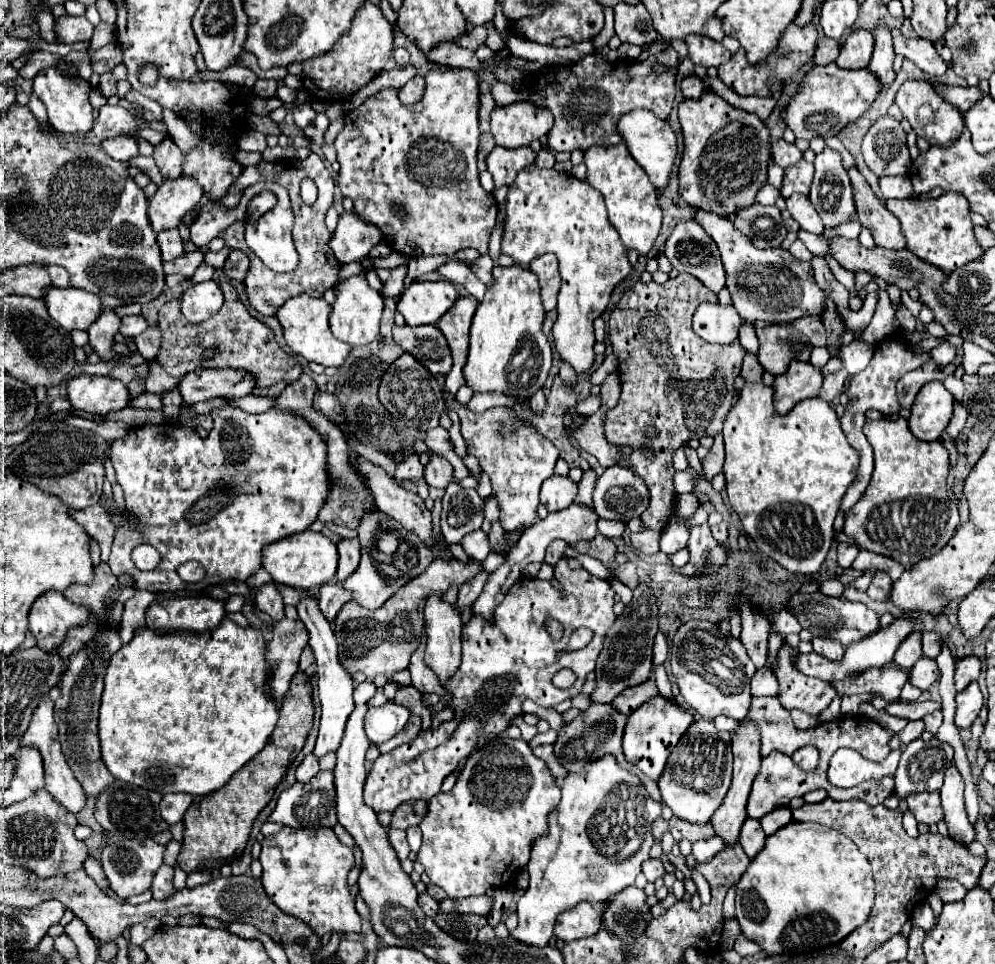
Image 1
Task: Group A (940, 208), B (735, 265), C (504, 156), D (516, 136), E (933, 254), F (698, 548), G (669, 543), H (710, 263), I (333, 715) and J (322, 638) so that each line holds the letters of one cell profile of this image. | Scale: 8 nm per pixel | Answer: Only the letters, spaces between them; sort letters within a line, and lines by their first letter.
A E
B
C
D
F
G
H
I J

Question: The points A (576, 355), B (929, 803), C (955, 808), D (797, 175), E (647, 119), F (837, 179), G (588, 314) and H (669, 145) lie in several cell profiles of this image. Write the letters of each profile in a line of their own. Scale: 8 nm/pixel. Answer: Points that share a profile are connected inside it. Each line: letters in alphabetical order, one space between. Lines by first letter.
A G
B
C
D
E H
F

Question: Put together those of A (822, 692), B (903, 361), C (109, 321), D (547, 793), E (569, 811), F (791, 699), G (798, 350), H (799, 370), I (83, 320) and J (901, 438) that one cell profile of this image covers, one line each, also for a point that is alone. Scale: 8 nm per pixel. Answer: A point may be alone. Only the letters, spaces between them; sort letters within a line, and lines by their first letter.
A F
B
C
D
E
G
H
I
J

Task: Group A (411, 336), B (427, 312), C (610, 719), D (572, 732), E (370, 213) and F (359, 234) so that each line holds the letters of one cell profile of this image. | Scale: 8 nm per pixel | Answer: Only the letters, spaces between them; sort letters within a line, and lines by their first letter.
A
B
C D
E
F

